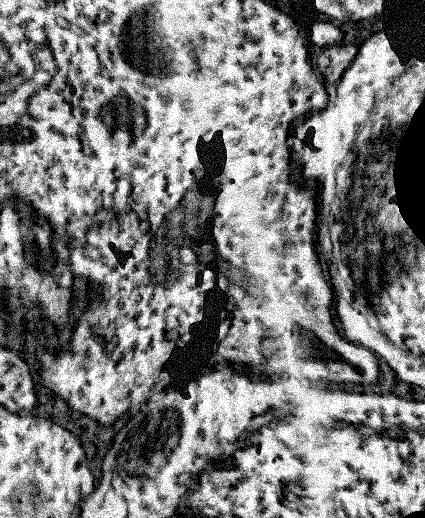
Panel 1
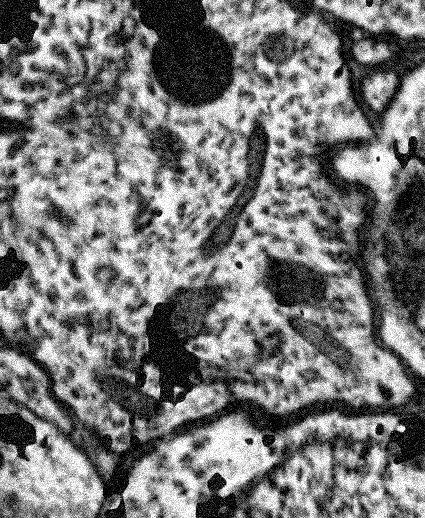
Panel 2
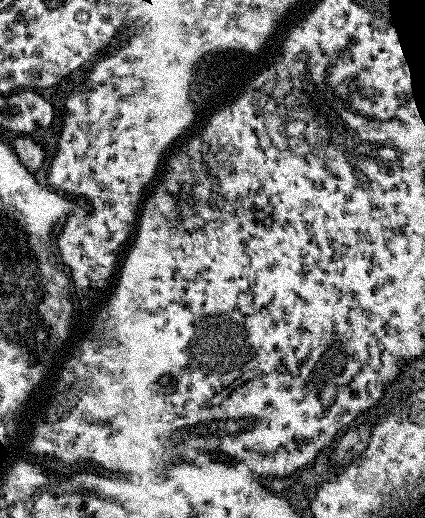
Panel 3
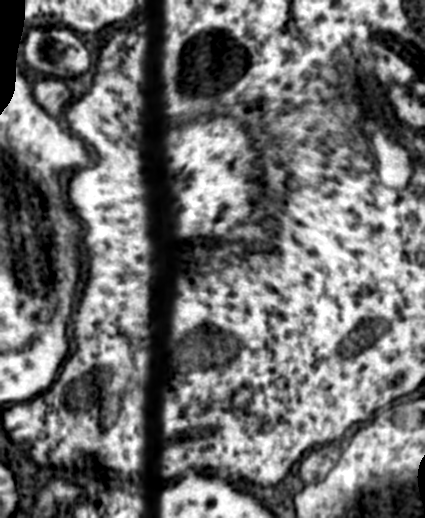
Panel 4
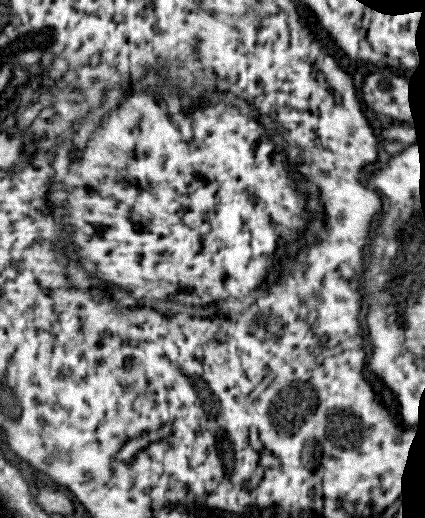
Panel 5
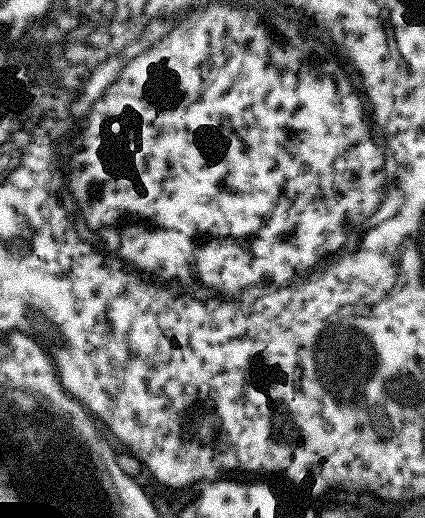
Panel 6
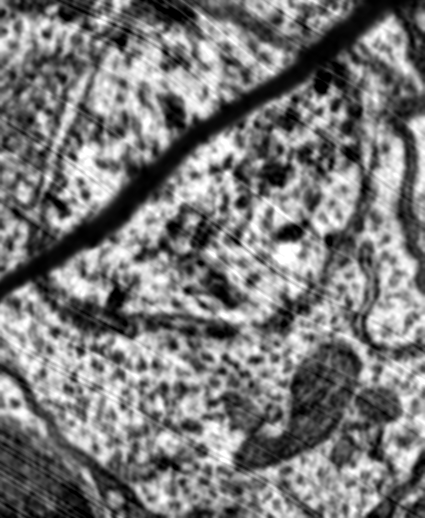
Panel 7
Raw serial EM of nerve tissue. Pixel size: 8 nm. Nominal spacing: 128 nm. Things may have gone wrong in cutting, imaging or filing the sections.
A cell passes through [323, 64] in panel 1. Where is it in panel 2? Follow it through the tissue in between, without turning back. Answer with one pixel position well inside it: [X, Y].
[377, 89]

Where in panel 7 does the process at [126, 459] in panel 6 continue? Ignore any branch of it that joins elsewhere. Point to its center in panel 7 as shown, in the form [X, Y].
[115, 499]

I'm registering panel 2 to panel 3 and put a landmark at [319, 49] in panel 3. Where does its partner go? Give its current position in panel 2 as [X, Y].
[70, 34]

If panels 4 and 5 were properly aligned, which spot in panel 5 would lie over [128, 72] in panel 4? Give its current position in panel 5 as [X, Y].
[316, 91]

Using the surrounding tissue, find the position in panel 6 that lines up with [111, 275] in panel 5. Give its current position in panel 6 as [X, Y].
[152, 229]

